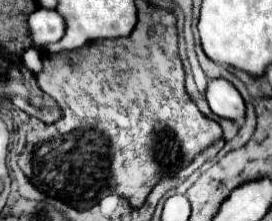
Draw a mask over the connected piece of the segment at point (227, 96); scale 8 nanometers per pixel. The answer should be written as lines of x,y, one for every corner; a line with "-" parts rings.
211,79
205,97
215,115
231,121
241,121
245,117
245,101
229,81

